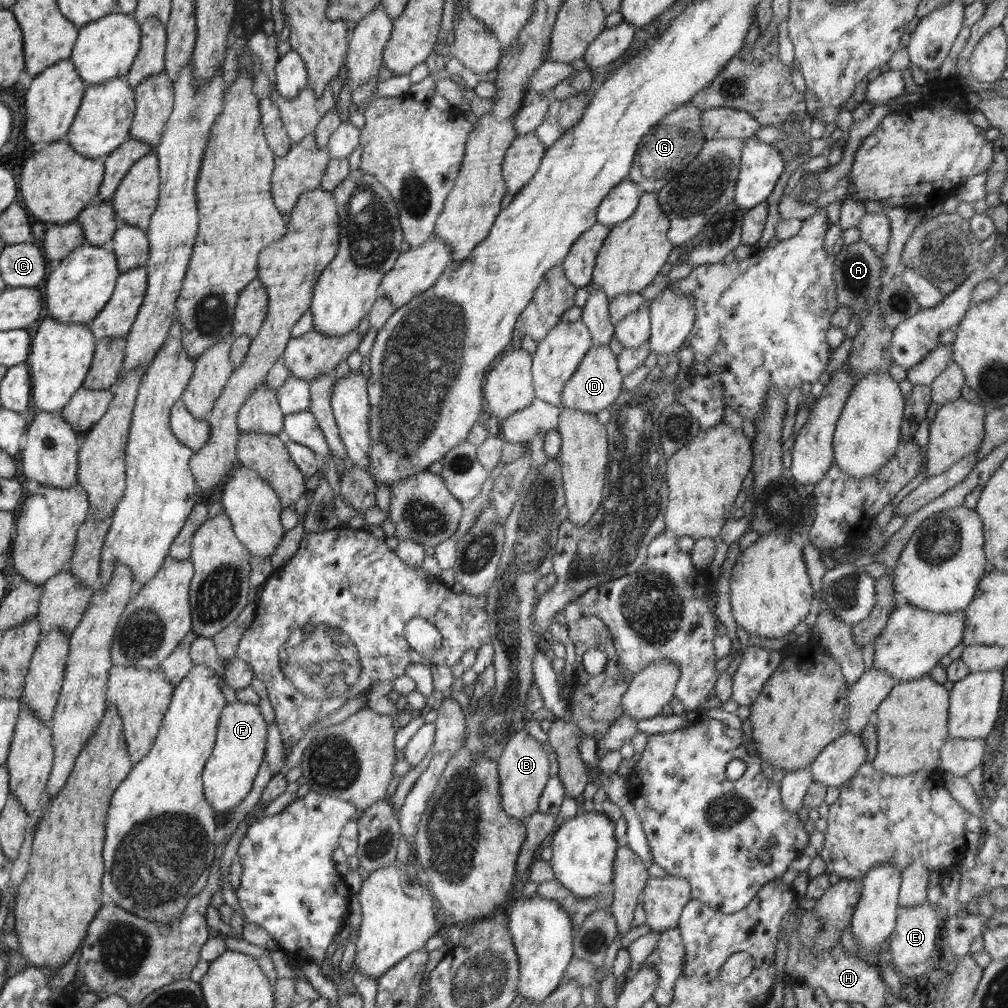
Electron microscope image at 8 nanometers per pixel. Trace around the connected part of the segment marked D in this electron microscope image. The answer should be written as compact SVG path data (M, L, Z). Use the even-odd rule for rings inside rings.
M592 345L582 358L572 378L566 382L561 396L564 407L581 410L583 413L596 415L609 406L620 396L623 388L623 374L617 365L617 356L606 345Z

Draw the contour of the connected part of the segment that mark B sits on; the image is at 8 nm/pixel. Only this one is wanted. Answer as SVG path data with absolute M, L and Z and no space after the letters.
M526 729L519 730L510 737L510 742L497 760L497 769L502 806L512 818L524 822L538 810L540 795L551 777L549 764L548 755L541 744Z

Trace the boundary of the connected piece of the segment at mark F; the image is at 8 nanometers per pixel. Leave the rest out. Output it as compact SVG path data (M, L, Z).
M237 700L222 709L217 732L216 744L204 765L203 793L216 813L226 813L238 806L252 788L267 745L267 723L258 705Z

